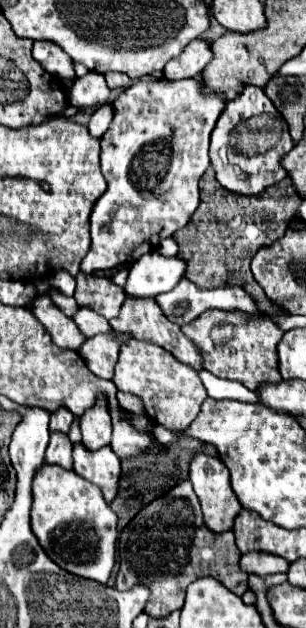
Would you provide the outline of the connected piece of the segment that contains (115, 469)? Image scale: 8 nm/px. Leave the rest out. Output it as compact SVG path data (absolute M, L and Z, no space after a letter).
M77 444L73 446L73 460L75 460L73 470L85 480L99 486L107 504L113 502L113 498L117 496L117 486L121 476L121 462L113 454L113 450L105 446L97 452L89 452L87 448Z

